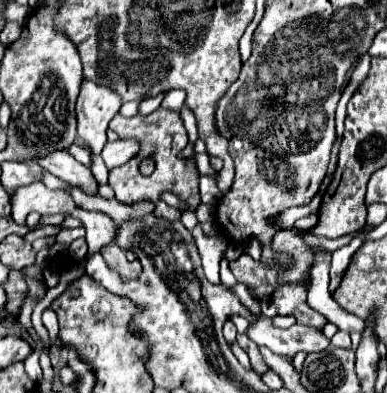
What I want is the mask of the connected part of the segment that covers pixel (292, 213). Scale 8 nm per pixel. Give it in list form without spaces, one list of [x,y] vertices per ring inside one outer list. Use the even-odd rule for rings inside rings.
[[[318,192],[309,204],[301,207],[289,208],[278,216],[272,218],[270,222],[273,226],[280,227],[281,230],[291,229],[298,219],[308,216],[312,212],[318,211],[322,198],[323,196]]]

